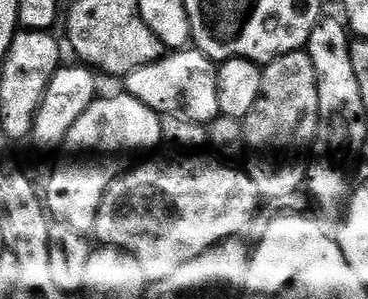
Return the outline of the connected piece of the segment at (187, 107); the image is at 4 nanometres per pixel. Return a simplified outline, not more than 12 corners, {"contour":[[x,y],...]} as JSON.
{"contour":[[174,49],[124,76],[125,94],[207,125],[220,114],[215,60]]}

